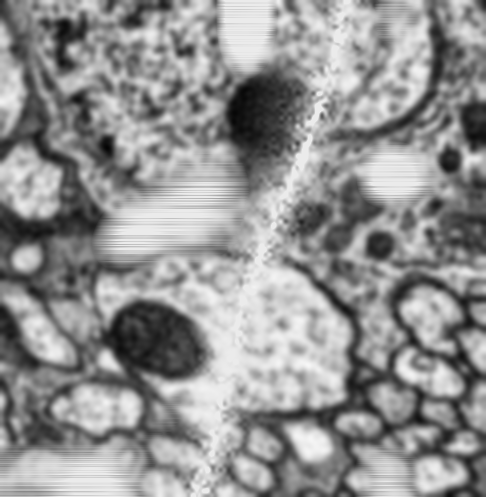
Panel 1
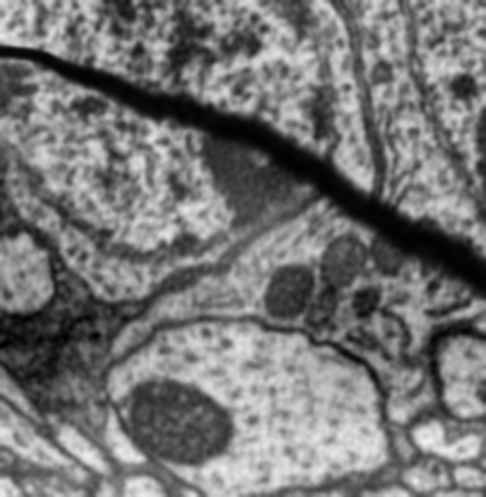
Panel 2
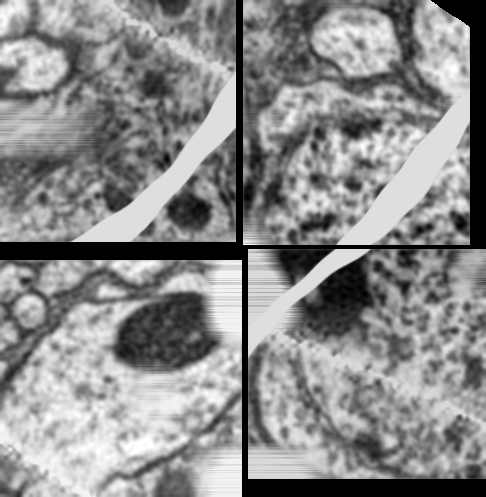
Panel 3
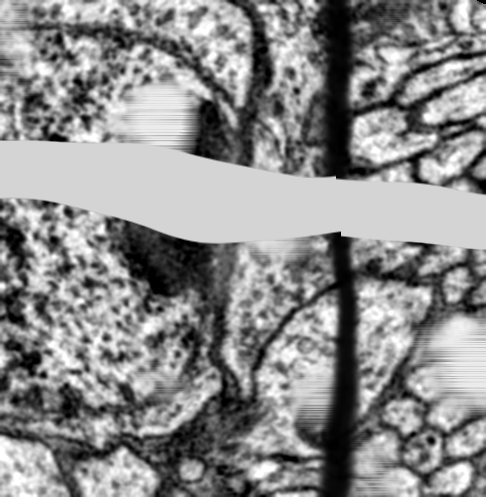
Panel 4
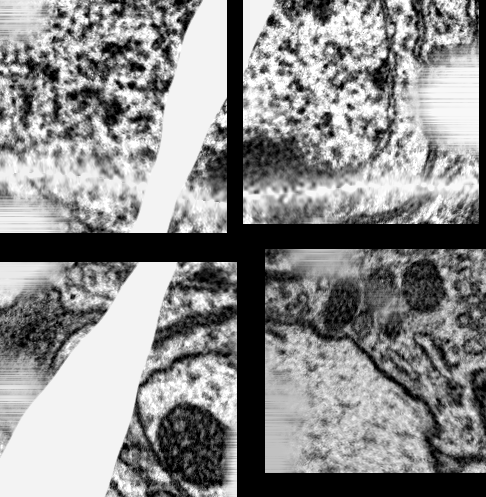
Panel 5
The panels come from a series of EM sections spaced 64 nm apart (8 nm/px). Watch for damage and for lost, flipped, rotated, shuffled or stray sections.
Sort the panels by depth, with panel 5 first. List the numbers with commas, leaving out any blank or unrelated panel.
5, 2, 3, 1, 4

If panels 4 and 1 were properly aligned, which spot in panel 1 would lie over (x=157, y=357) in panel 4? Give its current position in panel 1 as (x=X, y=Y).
(x=162, y=154)

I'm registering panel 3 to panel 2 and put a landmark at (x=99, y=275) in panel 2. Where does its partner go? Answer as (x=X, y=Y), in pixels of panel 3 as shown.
(x=295, y=96)

